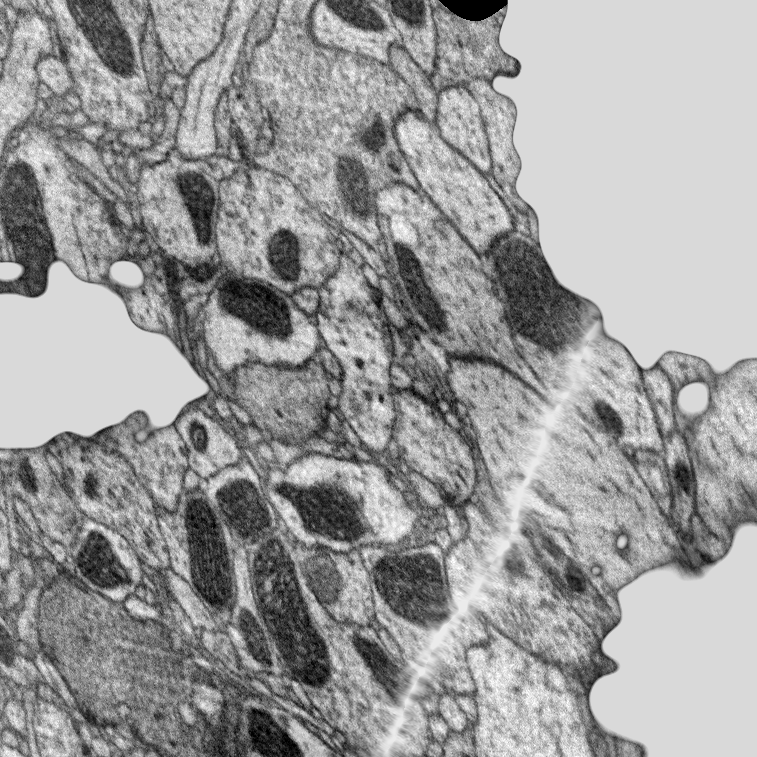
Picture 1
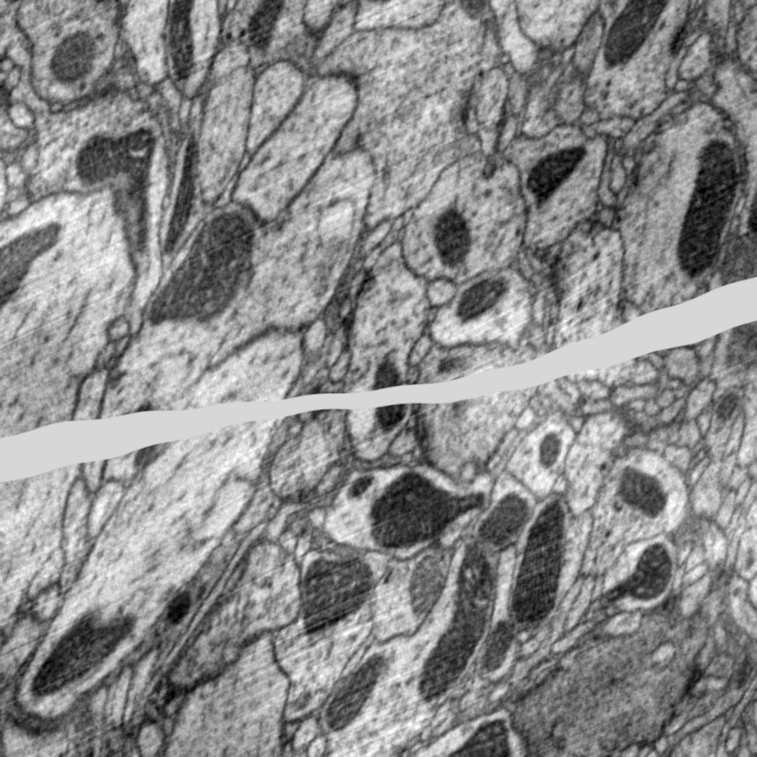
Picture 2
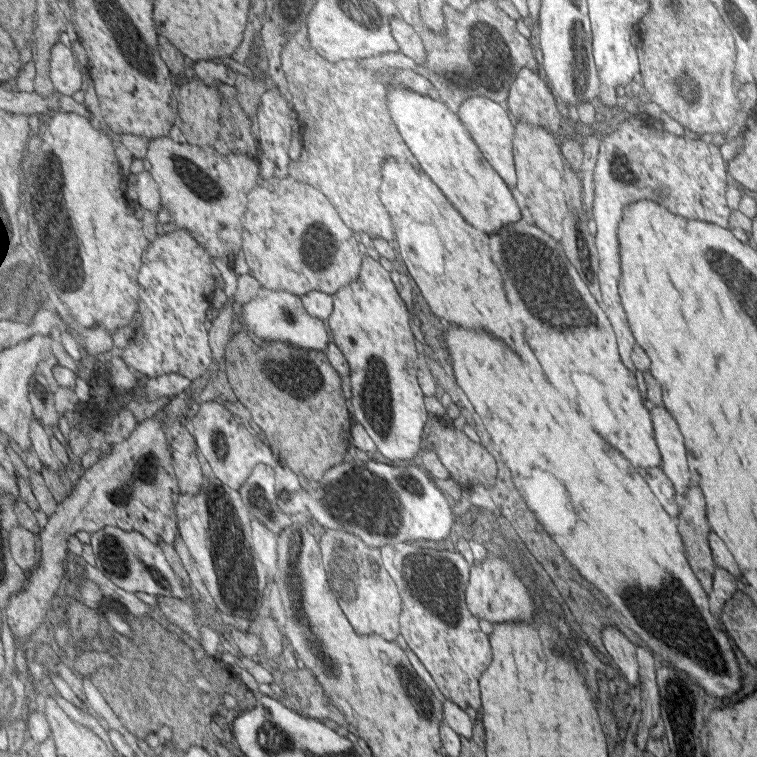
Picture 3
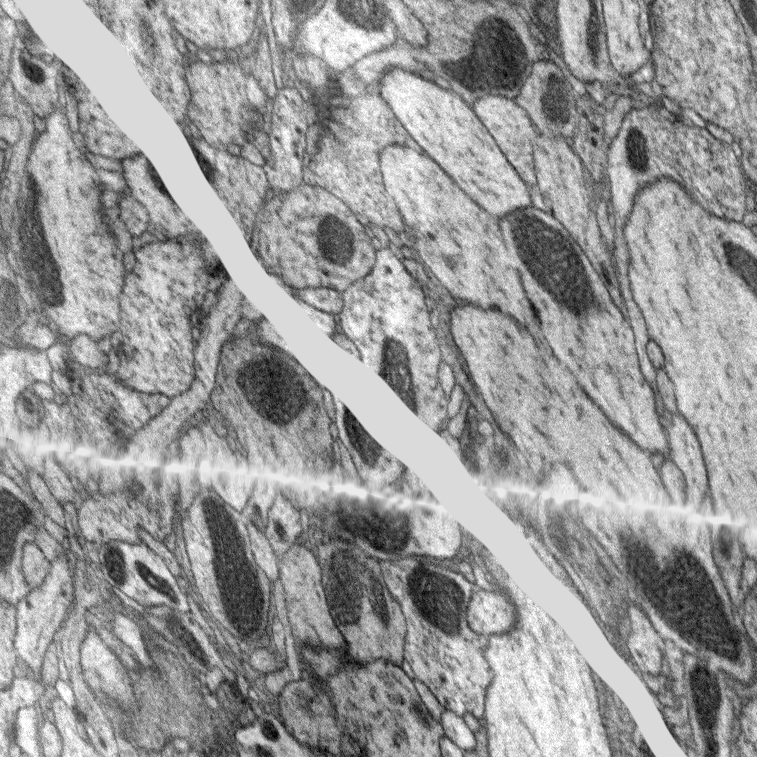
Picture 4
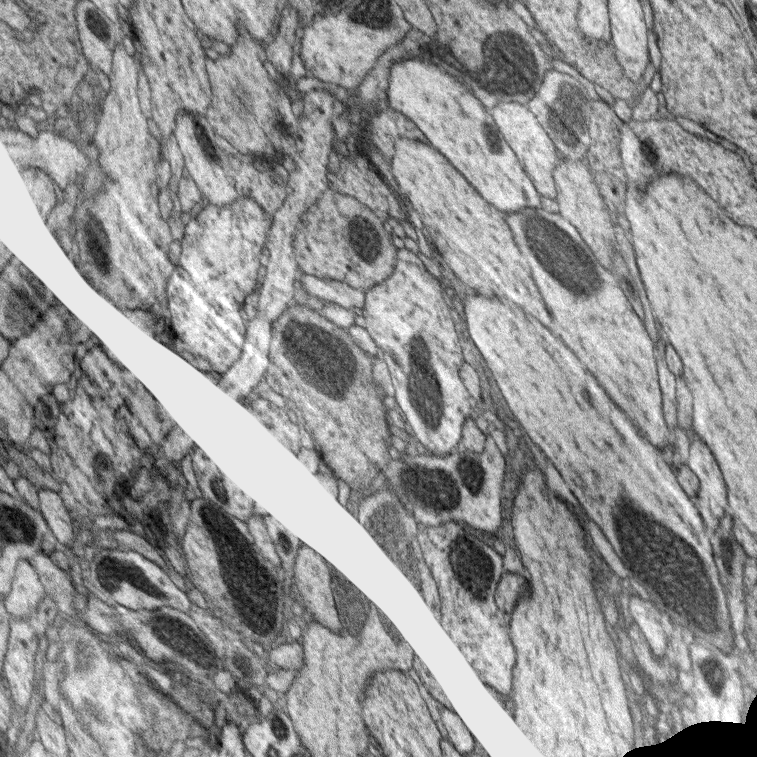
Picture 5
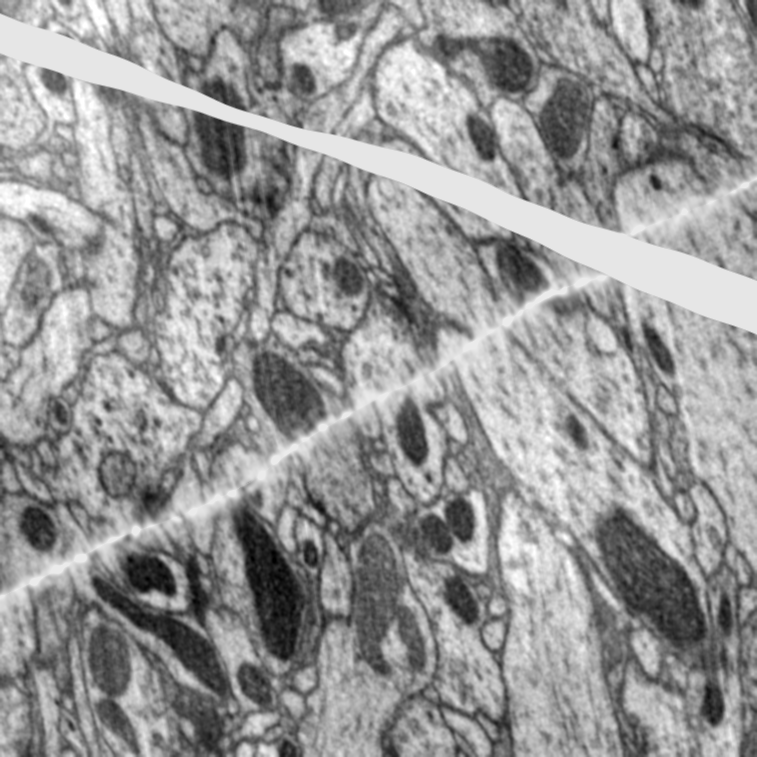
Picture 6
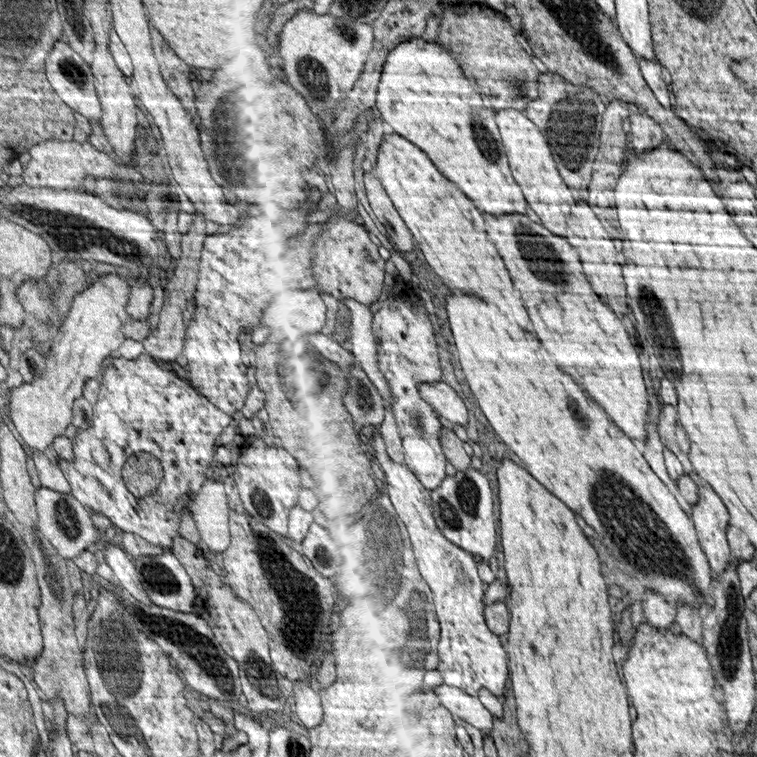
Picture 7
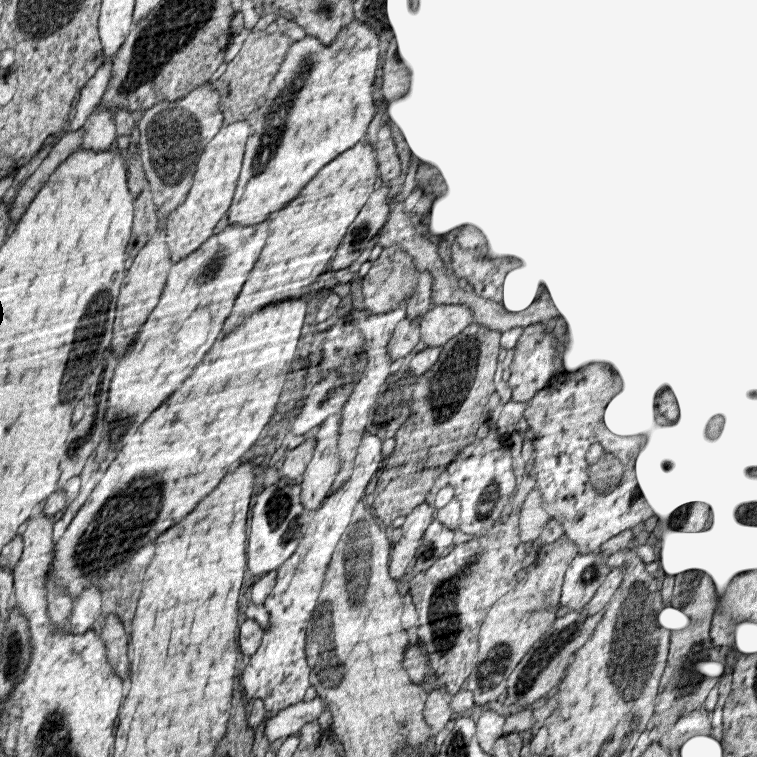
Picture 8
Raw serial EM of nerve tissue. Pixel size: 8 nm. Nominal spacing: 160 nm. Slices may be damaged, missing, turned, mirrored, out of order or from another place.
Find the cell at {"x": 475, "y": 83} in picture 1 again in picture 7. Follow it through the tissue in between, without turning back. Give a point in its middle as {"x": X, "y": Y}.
{"x": 584, "y": 232}

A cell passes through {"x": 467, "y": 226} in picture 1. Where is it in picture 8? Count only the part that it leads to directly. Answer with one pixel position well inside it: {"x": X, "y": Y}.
{"x": 320, "y": 102}

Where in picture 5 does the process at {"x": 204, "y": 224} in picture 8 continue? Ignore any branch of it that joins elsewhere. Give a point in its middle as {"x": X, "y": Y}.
{"x": 534, "y": 147}

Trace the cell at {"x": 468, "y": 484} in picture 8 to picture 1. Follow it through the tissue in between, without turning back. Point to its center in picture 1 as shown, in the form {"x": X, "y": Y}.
{"x": 210, "y": 448}

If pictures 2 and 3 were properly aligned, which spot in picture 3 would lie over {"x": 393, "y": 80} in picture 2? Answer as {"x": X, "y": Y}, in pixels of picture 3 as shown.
{"x": 357, "y": 102}

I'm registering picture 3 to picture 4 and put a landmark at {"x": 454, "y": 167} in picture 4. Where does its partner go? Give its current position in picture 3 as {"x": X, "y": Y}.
{"x": 448, "y": 180}

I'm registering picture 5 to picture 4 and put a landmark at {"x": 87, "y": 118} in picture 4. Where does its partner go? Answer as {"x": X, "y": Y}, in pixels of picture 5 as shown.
{"x": 142, "y": 76}

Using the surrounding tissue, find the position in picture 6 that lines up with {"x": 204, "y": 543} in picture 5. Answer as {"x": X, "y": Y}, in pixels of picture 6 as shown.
{"x": 222, "y": 540}

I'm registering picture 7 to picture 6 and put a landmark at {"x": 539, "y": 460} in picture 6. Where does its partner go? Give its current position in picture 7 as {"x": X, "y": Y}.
{"x": 535, "y": 437}

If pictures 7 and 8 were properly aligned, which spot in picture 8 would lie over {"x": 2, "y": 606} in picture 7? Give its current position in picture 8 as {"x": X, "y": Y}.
{"x": 756, "y": 596}

